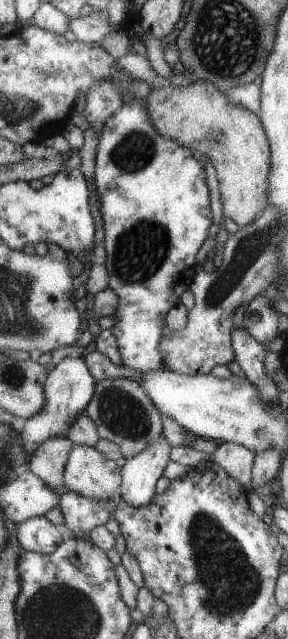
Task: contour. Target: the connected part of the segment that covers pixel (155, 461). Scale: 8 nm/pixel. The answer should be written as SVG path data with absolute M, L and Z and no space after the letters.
M166 436L160 437L156 445L148 447L144 453L138 457L132 457L128 463L122 467L123 479L122 493L126 502L132 507L146 507L154 501L158 495L158 481L164 477L164 471L170 463L170 453L172 453L172 443Z

